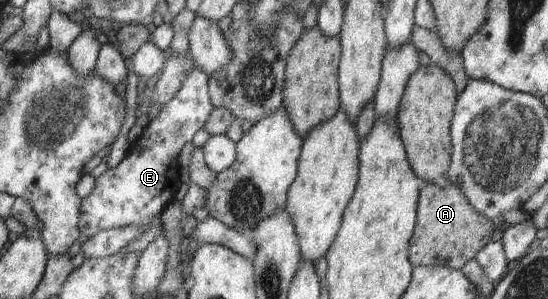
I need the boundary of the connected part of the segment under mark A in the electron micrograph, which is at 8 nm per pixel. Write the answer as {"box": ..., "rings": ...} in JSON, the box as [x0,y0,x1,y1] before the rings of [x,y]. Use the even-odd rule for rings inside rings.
{"box":[409,177,494,270],"rings":[[[448,177],[437,179],[435,183],[425,182],[421,186],[416,225],[410,239],[409,261],[413,266],[447,266],[460,270],[492,241],[494,230],[493,222],[473,209],[463,191]]]}

